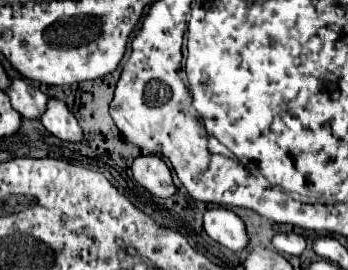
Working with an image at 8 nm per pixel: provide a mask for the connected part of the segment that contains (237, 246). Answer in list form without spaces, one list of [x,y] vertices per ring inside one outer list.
[[[211,208],[205,212],[203,220],[205,220],[205,232],[221,246],[227,246],[229,250],[241,250],[247,246],[249,238],[245,232],[245,224],[233,210]]]

